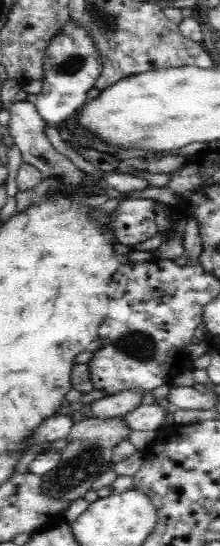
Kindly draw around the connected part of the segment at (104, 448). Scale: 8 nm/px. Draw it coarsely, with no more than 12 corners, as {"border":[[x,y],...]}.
{"border":[[125,416],[73,423],[50,492],[83,498],[133,429]]}

